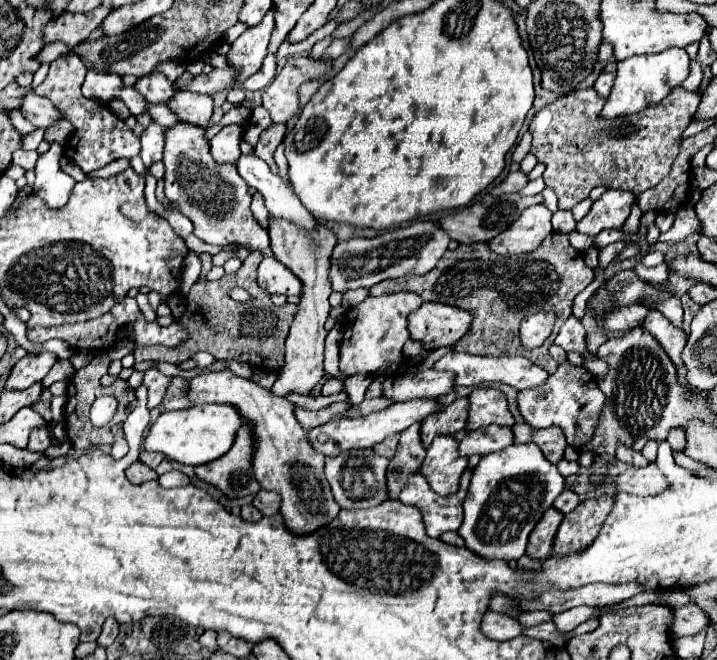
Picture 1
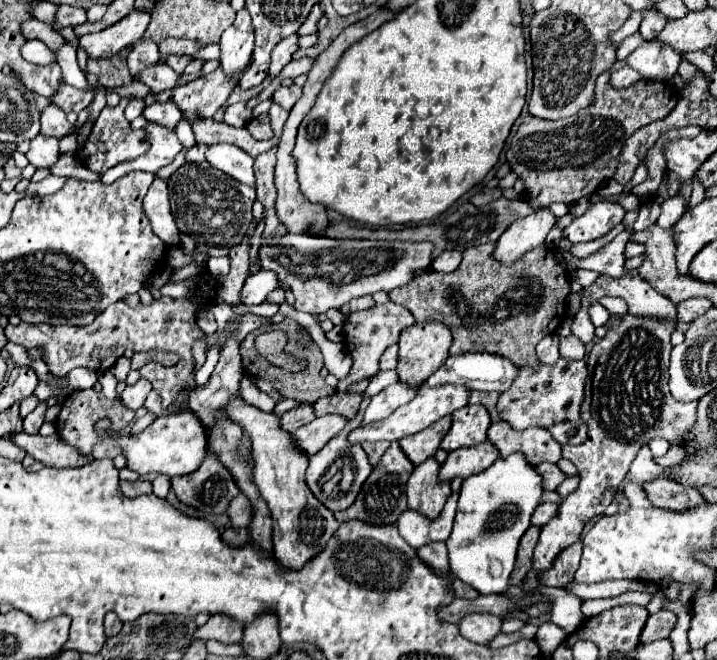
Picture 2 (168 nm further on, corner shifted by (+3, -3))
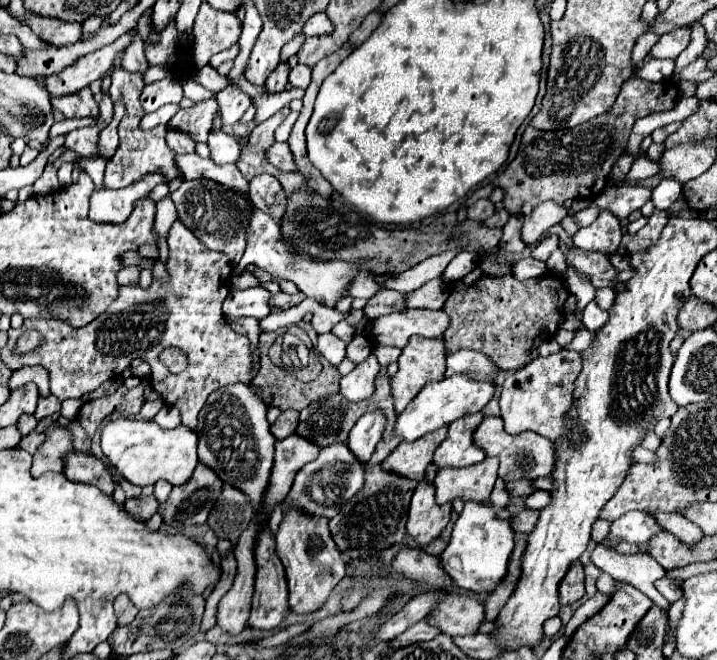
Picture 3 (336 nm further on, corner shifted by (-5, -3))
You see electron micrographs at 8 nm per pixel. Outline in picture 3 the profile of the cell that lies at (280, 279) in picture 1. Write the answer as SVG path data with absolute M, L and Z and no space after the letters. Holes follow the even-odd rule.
M262 287L254 289L244 289L244 291L230 291L228 299L222 303L222 311L226 319L238 319L238 317L254 317L254 319L264 319L270 313L268 307L270 293Z

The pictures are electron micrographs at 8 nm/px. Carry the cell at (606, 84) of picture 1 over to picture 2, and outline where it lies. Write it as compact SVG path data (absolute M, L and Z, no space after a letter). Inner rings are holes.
M622 67L618 71L612 71L612 75L610 75L610 87L626 89L626 87L634 85L638 79L640 79L640 75L636 71L632 71L630 67Z

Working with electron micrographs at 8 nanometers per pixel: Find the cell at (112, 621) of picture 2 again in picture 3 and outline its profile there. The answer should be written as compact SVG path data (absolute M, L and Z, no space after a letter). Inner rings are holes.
M118 595L114 601L114 611L118 617L118 625L130 625L138 613L138 609L132 605L128 595Z

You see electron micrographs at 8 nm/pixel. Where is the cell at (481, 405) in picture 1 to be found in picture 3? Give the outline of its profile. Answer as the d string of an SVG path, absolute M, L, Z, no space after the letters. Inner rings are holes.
M476 413L466 415L464 419L456 419L456 423L450 423L446 439L438 445L432 457L436 471L444 467L468 467L484 459L484 451L472 441L472 431L476 429L476 425L480 425L480 421L482 413Z

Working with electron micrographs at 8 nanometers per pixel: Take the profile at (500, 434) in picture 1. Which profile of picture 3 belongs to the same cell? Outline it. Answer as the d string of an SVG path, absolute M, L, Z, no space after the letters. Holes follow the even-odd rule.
M490 457L478 465L462 467L462 469L442 469L434 479L436 487L436 503L452 503L454 499L488 503L488 495L492 493L498 471L498 459Z

